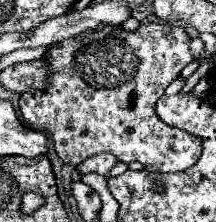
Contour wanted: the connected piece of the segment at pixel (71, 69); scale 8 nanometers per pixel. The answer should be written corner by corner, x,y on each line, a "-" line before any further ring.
144,23
136,31
126,31
122,25
100,25
92,33
54,43
42,61
48,65
46,89
22,93
20,113
28,127
46,133
54,141
54,151
62,163
76,167
86,157
96,153
112,153
122,163
140,161
150,173
174,173
192,167
200,159
200,139
192,135
176,135
176,129
164,125
156,117
154,105
164,95
164,89
178,79
180,71
192,61
188,51
190,37
176,23

